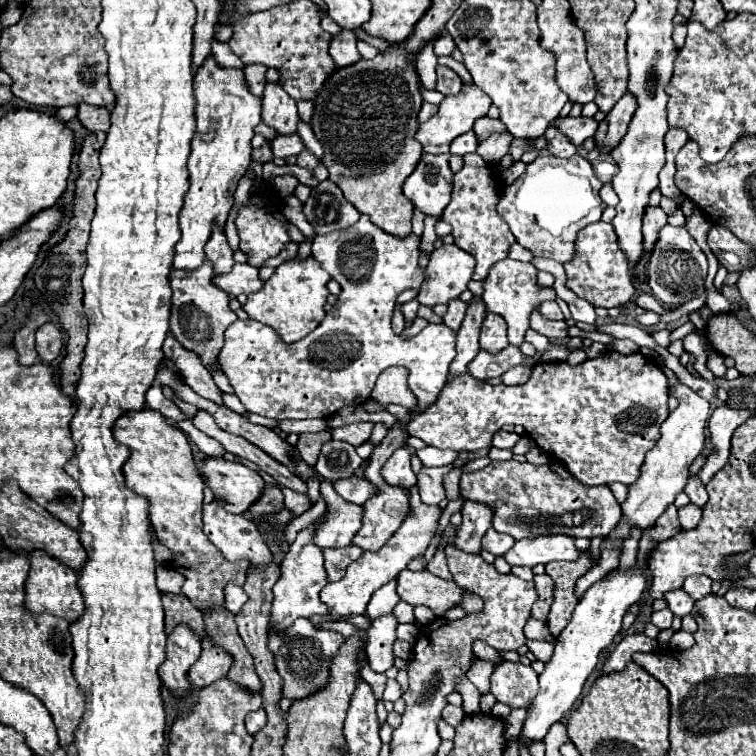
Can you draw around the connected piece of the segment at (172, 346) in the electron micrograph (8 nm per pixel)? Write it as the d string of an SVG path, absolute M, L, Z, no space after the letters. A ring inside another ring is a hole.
M172 335L166 337L162 349L164 349L164 357L178 367L186 385L190 385L204 399L222 403L220 389L214 385L208 369L204 369L202 359L198 359L198 355L194 355L194 351L186 351L178 341L174 341Z

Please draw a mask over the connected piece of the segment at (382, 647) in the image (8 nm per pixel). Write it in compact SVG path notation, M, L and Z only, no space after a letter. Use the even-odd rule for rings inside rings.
M384 615L372 621L372 627L368 631L368 645L364 647L370 667L376 673L384 673L394 663L392 643L396 641L396 625L398 621L394 615Z

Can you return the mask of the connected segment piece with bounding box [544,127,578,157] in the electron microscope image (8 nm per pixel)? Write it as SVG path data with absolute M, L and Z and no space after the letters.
M548 127L544 135L546 135L548 143L550 143L548 151L552 155L556 155L556 157L572 157L572 155L576 155L578 147L574 147L570 143L570 139L566 139L566 135L562 135L562 131L554 131L554 127Z

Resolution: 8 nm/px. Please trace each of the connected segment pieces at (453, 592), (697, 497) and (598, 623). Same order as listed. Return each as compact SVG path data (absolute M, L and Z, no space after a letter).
M404 569L396 583L402 601L410 605L426 605L436 613L436 617L446 609L456 607L462 599L462 589L454 581L444 581L426 569L418 573Z
M690 475L688 477L688 485L684 487L684 493L690 497L690 501L698 507L704 507L704 503L708 501L708 493L706 493L706 487L704 483L700 481L698 475Z
M636 561L634 571L628 575L622 573L620 569L614 569L608 577L596 581L578 601L568 627L556 637L552 659L546 663L544 671L538 675L540 691L534 697L532 705L528 707L528 717L522 727L522 737L544 739L550 725L562 719L574 707L588 675L594 671L598 663L600 651L612 643L612 639L622 627L622 617L626 615L630 605L634 605L640 599L642 591L646 589L644 567L646 563Z

